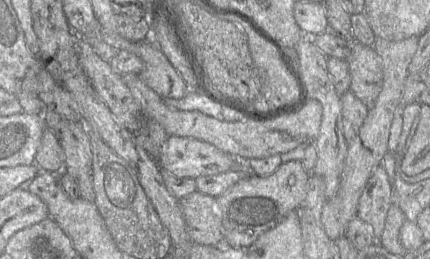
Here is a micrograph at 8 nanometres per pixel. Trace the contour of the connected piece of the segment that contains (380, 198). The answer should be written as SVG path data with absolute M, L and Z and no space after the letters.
M378 166L359 198L357 216L368 223L376 241L384 230L388 210L392 203L392 185L383 167Z

